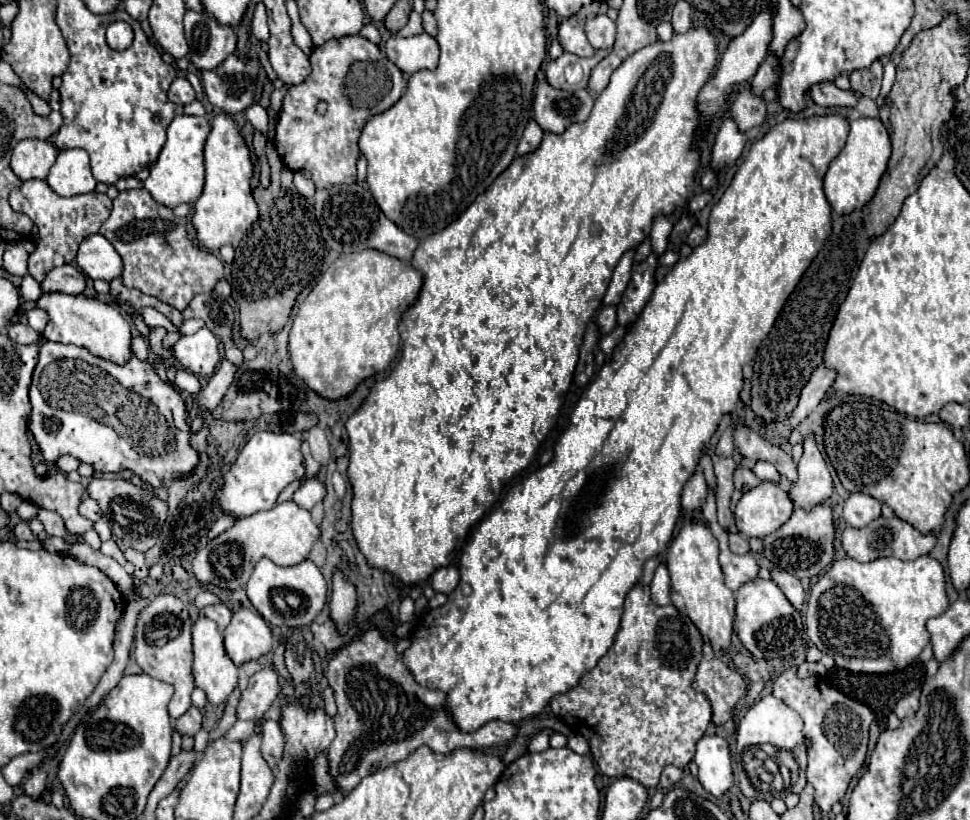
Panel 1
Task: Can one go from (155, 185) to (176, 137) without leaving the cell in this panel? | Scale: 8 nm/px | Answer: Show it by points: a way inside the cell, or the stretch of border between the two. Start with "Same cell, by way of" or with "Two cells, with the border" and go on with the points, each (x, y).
Same cell, by way of (169, 163)

